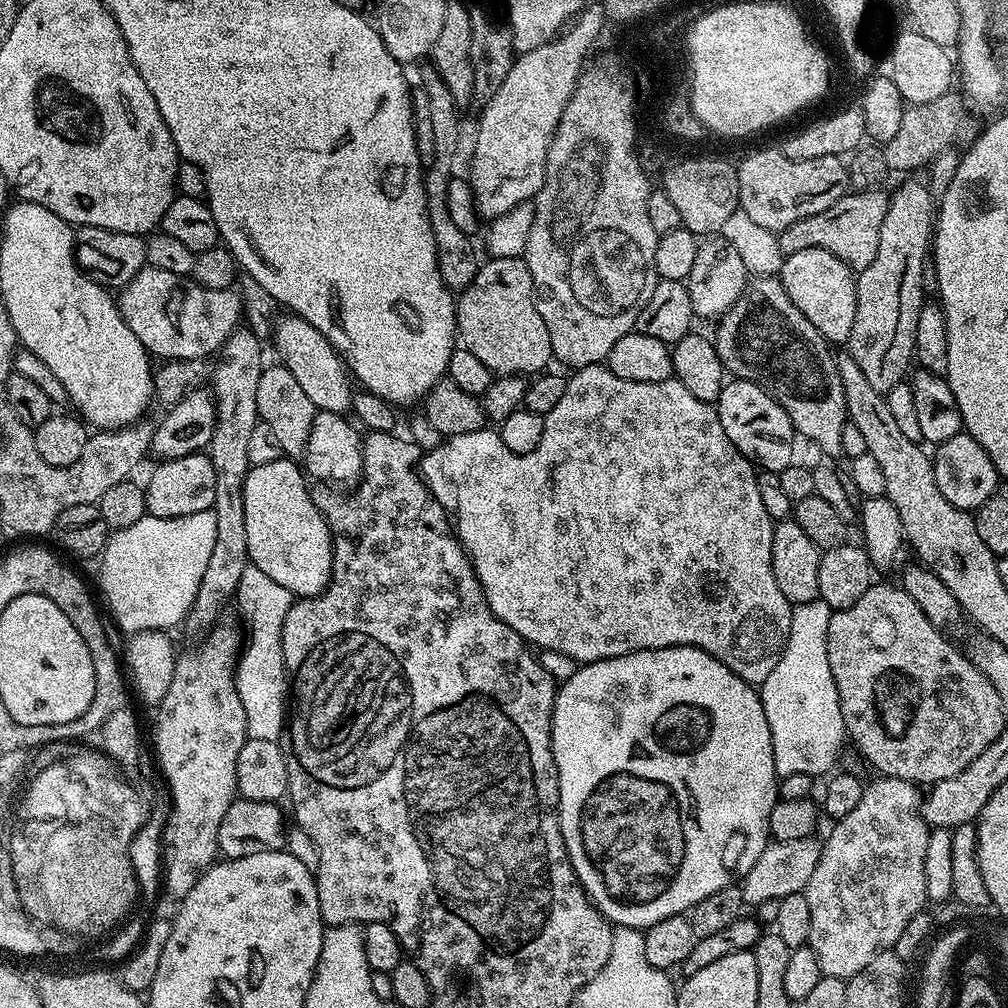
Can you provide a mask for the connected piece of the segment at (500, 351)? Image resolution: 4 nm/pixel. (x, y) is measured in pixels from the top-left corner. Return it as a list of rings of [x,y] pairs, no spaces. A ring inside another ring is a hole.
[[[491,257],[476,269],[470,286],[455,297],[456,301],[456,334],[459,343],[470,354],[478,357],[491,371],[493,377],[522,376],[535,377],[543,373],[548,360],[553,359],[550,330],[546,330],[546,322],[542,322],[542,314],[538,314],[536,293],[532,286],[528,264],[521,257]]]

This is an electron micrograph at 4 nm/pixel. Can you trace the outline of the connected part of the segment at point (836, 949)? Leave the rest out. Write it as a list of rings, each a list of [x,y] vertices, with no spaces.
[[[880,776],[873,784],[869,783],[865,787],[862,802],[858,802],[858,806],[854,806],[854,810],[850,810],[850,814],[835,821],[831,825],[833,827],[832,833],[826,838],[823,837],[818,866],[814,866],[814,874],[810,874],[810,882],[803,891],[806,902],[810,902],[810,938],[807,947],[814,950],[823,975],[847,980],[848,977],[858,974],[858,970],[865,968],[870,962],[870,958],[874,958],[880,952],[895,949],[902,930],[906,930],[906,922],[910,922],[910,918],[914,918],[914,914],[925,911],[926,905],[929,903],[926,894],[926,842],[928,841],[930,825],[924,821],[924,815],[920,813],[921,803],[922,792],[917,785],[906,782],[902,778]]]

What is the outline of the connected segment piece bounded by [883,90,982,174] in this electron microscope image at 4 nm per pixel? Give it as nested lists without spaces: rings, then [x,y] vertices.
[[[952,90],[942,94],[942,98],[933,98],[930,102],[908,104],[894,138],[890,138],[890,142],[883,145],[886,166],[893,173],[912,174],[915,173],[912,172],[915,168],[930,163],[935,156],[942,155],[947,148],[956,148],[959,144],[971,145],[980,135],[982,128],[981,125],[976,125],[975,118],[968,112],[972,113],[964,97]]]

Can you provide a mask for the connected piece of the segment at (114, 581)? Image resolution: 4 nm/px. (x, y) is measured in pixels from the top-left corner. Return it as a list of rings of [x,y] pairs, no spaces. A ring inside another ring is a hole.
[[[209,510],[182,518],[158,518],[145,514],[132,526],[109,535],[99,557],[100,588],[111,619],[121,632],[172,630],[191,610],[199,583],[214,547],[215,514]]]

